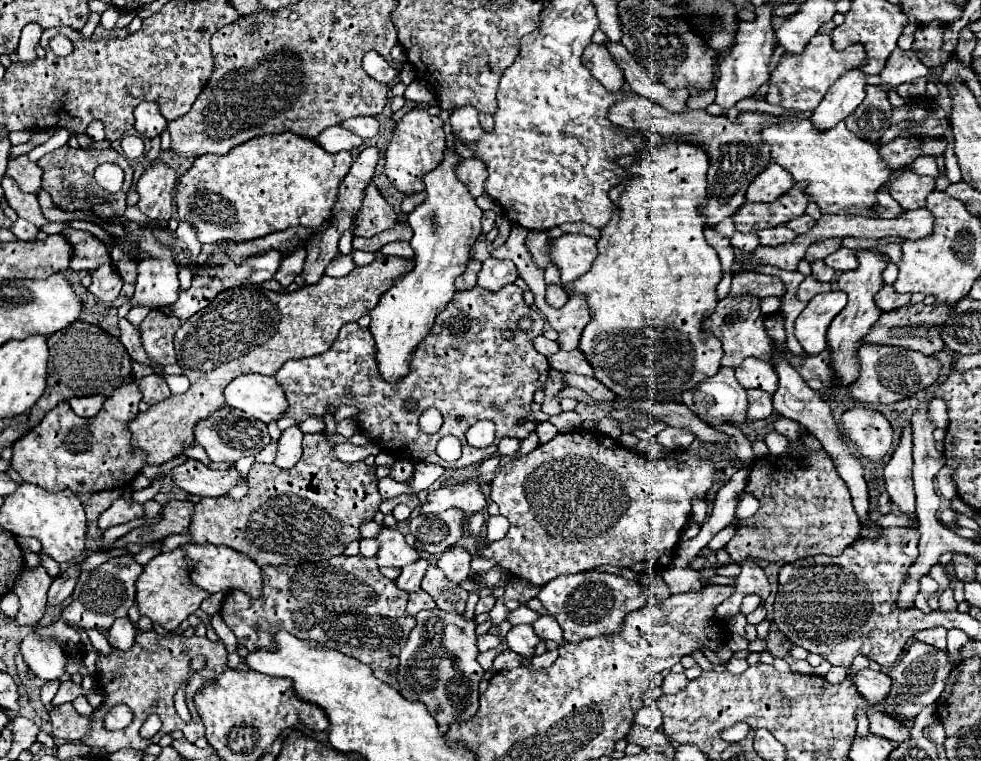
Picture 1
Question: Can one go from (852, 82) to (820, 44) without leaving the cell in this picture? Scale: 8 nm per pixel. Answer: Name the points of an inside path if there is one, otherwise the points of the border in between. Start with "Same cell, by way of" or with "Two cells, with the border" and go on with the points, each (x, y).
Two cells, with the border (814, 110), (822, 102), (832, 84), (835, 84), (836, 80), (840, 79), (840, 76), (852, 71), (852, 68), (862, 67)

